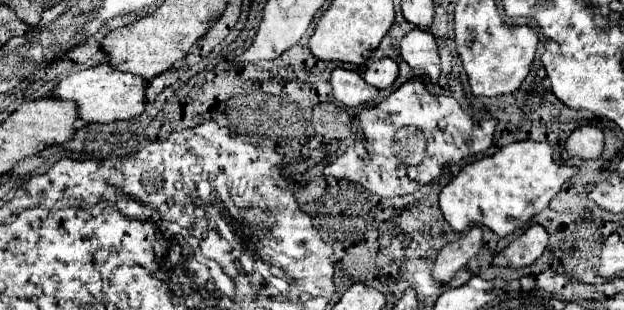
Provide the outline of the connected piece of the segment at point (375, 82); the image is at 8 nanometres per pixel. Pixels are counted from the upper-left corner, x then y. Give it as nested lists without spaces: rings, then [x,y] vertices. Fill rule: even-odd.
[[[381,58],[381,60],[367,66],[363,78],[367,84],[371,84],[375,88],[389,88],[395,82],[397,72],[399,72],[399,66],[395,60]]]

